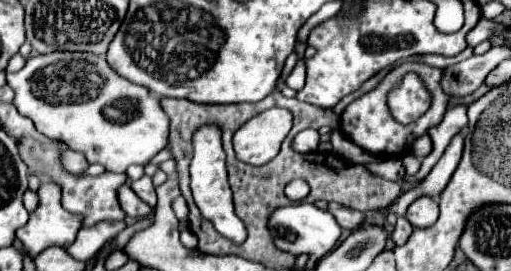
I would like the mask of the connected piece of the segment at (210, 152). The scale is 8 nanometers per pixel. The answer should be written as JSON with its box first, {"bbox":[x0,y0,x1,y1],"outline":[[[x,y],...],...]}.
{"bbox":[191,126,247,244],"outline":[[[203,126],[193,136],[193,160],[191,160],[191,190],[195,204],[201,208],[203,218],[207,218],[215,230],[233,240],[235,244],[241,244],[247,238],[247,230],[241,218],[235,214],[231,188],[227,184],[227,170],[225,170],[225,152],[221,146],[221,132],[215,126]]]}

